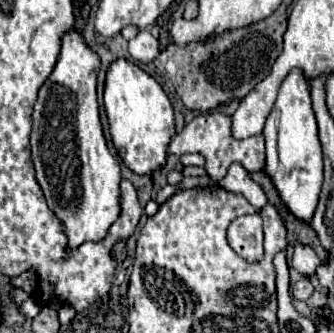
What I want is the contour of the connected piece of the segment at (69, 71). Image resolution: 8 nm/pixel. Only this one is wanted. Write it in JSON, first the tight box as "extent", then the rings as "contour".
{"extent":[32,29,120,245],"contour":[[[70,29],[62,37],[62,49],[48,81],[40,87],[32,113],[32,159],[36,179],[50,209],[66,225],[68,245],[102,241],[120,215],[120,165],[106,147],[98,119],[96,77],[100,55],[88,47],[84,35]]]}

